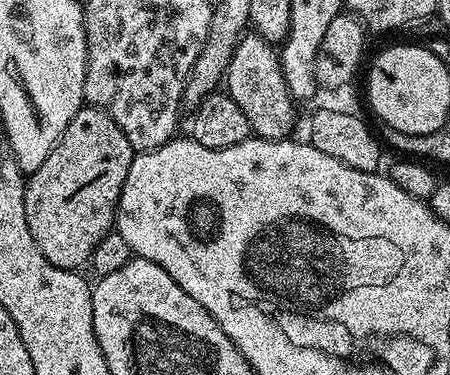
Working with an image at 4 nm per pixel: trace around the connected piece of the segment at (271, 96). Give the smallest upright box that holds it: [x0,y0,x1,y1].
[225,31,296,141]

